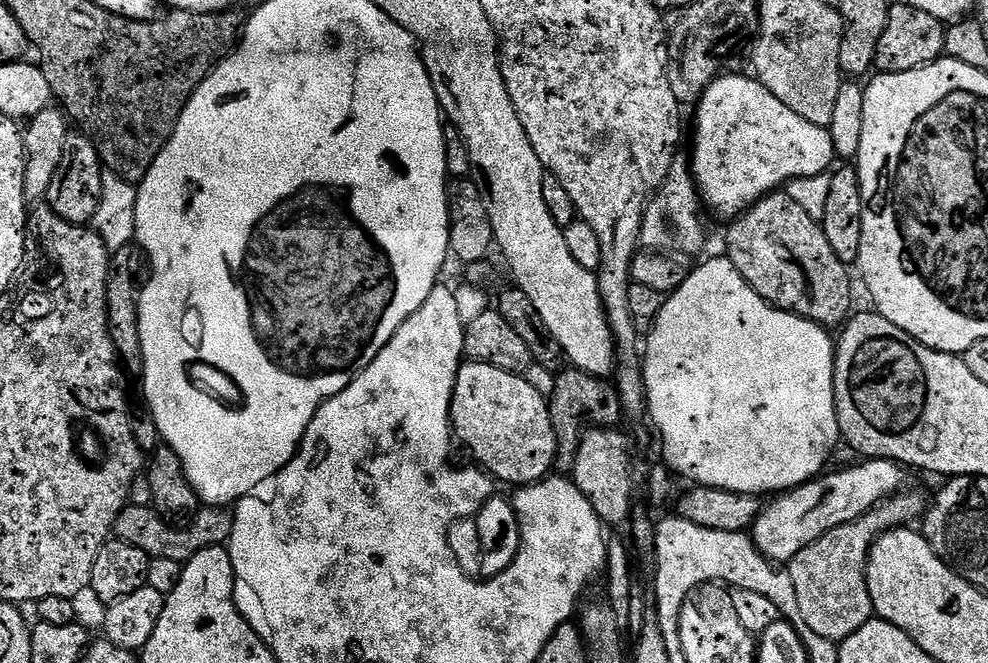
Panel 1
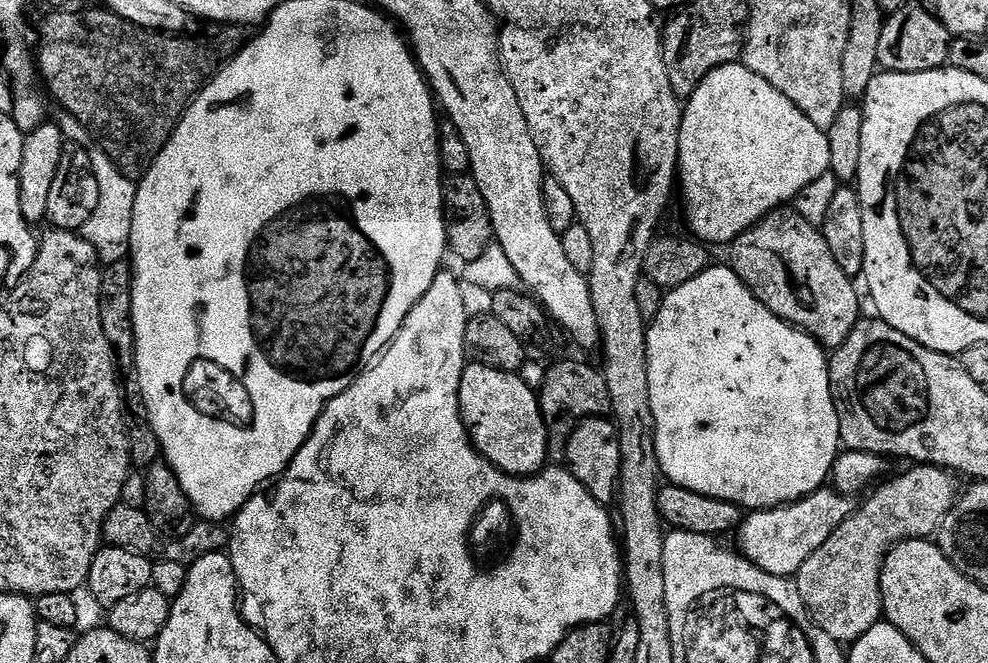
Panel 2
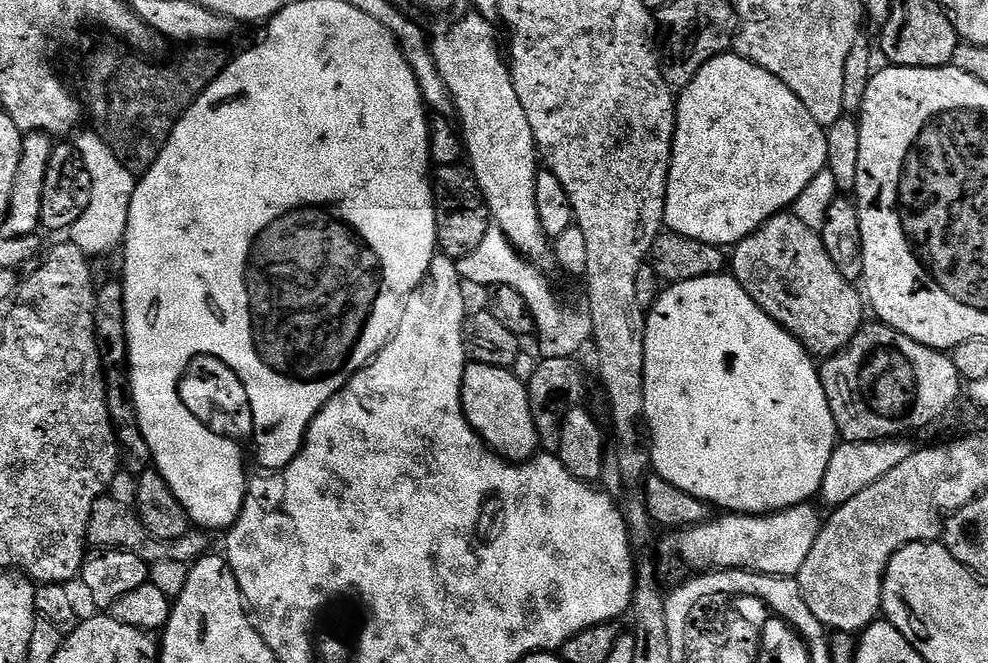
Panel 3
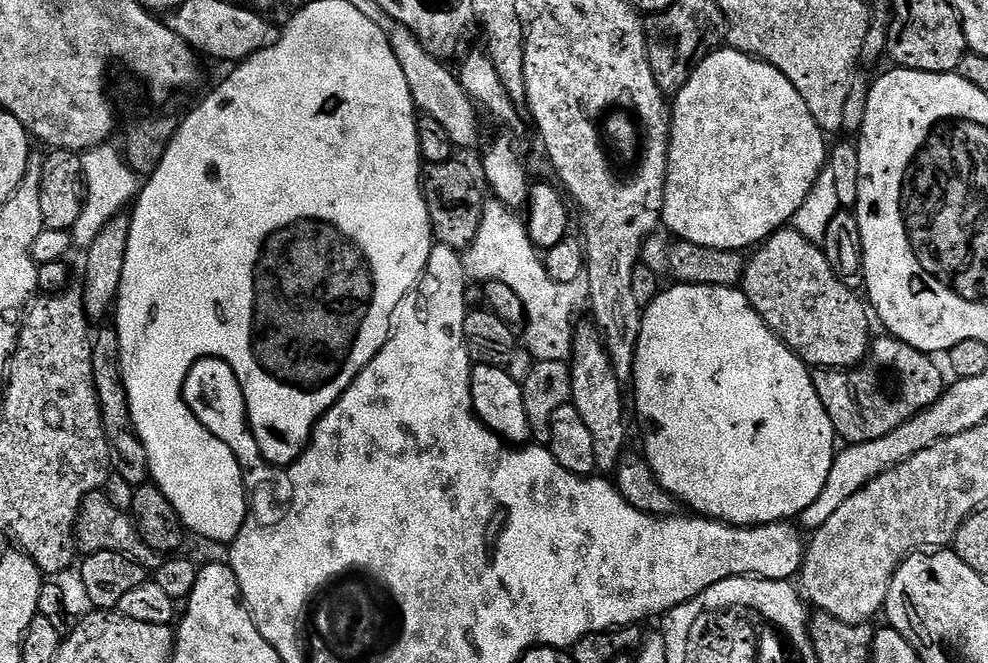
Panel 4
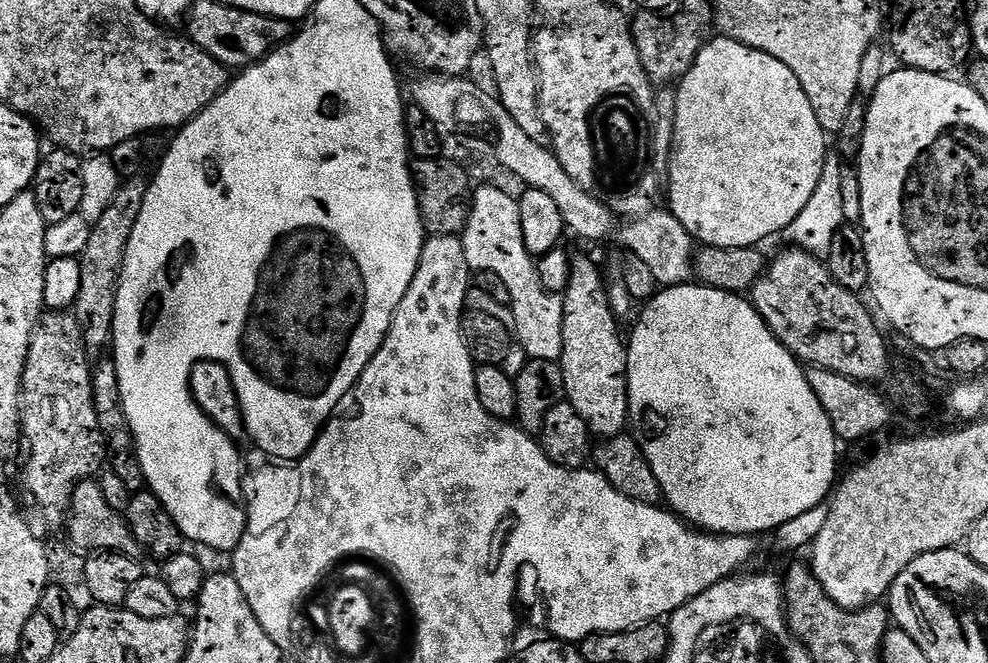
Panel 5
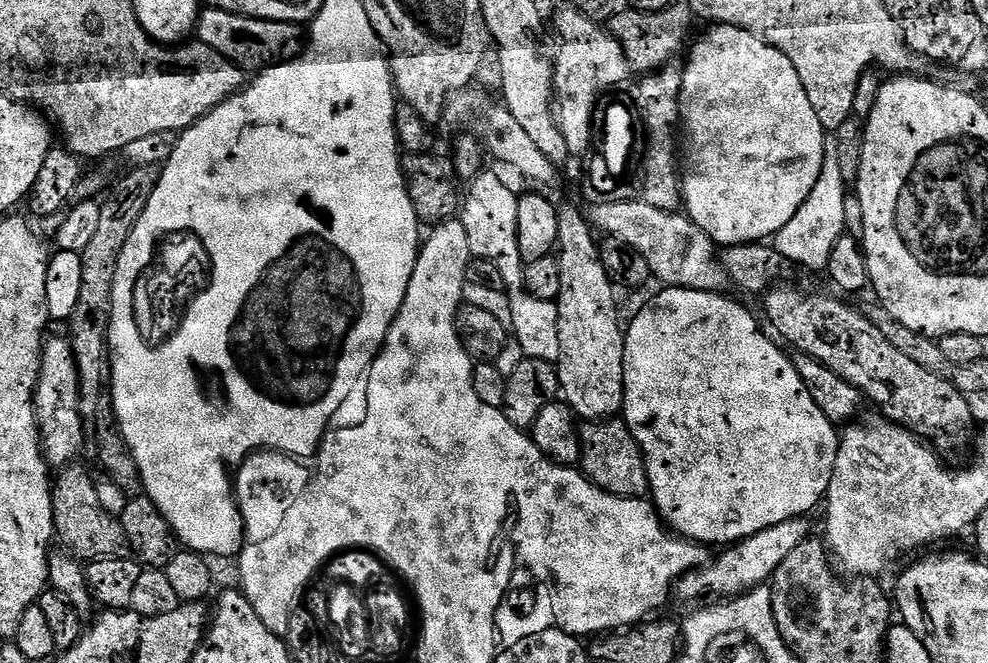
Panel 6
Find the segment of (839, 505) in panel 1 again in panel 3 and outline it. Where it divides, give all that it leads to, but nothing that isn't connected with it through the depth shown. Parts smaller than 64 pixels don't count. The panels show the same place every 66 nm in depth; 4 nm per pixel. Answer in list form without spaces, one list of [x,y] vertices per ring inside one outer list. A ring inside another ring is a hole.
[[[811,503],[799,504],[781,512],[770,512],[767,516],[741,516],[739,514],[720,514],[717,518],[709,519],[708,523],[700,524],[697,528],[685,528],[677,531],[672,540],[672,548],[680,552],[680,560],[688,568],[696,568],[697,573],[703,574],[709,570],[735,570],[737,572],[757,572],[763,576],[783,576],[785,578],[799,577],[802,562],[810,550],[814,550],[814,542],[820,534],[822,516],[812,509]]]

